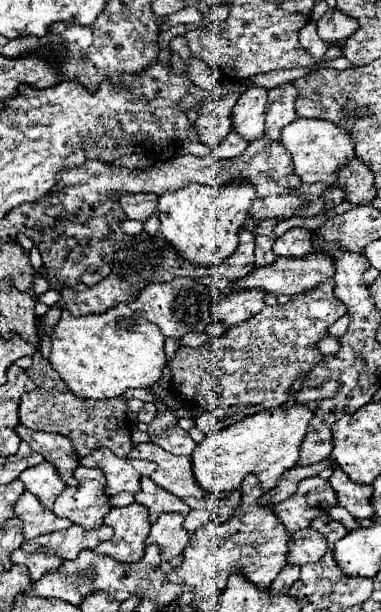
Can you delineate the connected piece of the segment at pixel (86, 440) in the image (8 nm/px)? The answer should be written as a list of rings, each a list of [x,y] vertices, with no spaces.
[[[40,350],[32,358],[34,364],[26,370],[26,374],[34,380],[36,390],[28,392],[26,398],[22,398],[20,402],[20,424],[38,432],[58,432],[68,436],[80,456],[86,456],[100,446],[110,448],[116,456],[128,456],[132,450],[132,442],[126,420],[126,400],[122,396],[114,400],[78,398],[76,394],[70,394],[70,388],[58,378],[58,372],[42,358]]]

